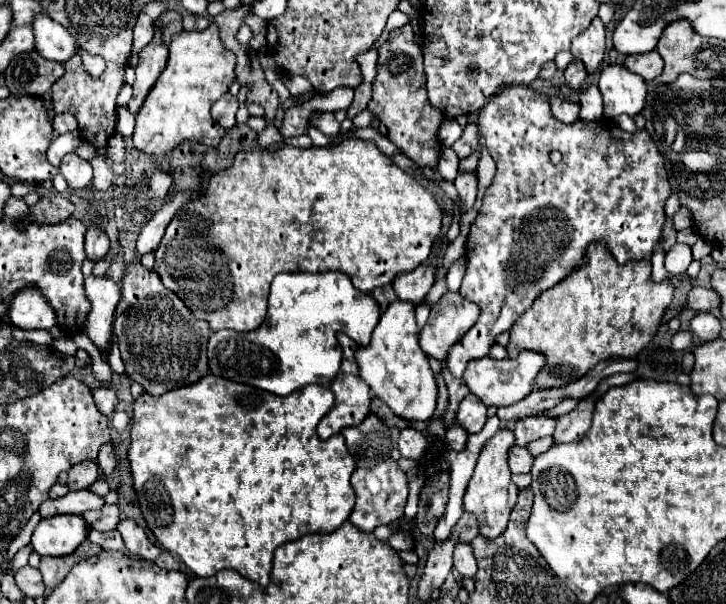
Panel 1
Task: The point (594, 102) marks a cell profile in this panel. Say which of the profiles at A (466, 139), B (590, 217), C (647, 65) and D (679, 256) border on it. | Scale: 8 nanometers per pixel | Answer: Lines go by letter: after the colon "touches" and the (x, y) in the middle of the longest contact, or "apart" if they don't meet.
A: apart
B: touches (589, 121)
C: apart
D: apart

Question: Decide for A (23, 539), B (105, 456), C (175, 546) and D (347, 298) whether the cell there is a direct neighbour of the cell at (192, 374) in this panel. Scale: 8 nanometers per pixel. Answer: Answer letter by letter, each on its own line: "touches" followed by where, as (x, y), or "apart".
A: apart
B: apart
C: touches (176, 388)
D: touches (207, 353)

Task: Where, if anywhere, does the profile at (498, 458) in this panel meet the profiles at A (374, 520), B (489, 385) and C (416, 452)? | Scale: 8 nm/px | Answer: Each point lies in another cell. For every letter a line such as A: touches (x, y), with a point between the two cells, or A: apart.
A: apart
B: apart
C: apart

